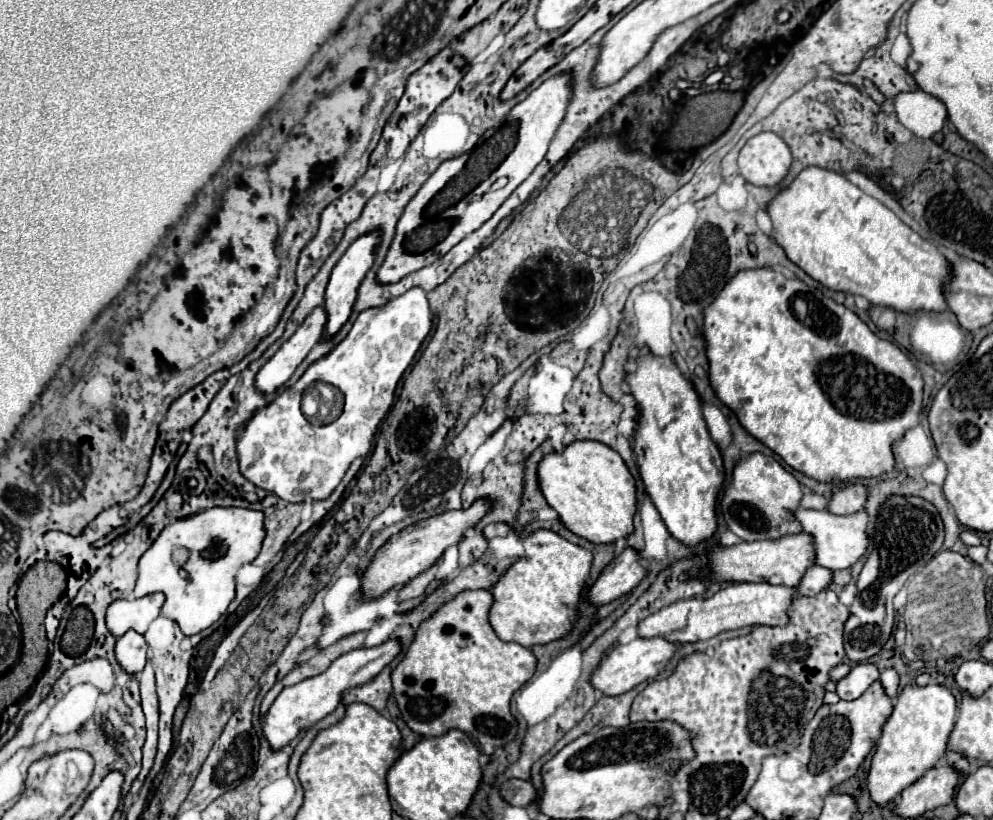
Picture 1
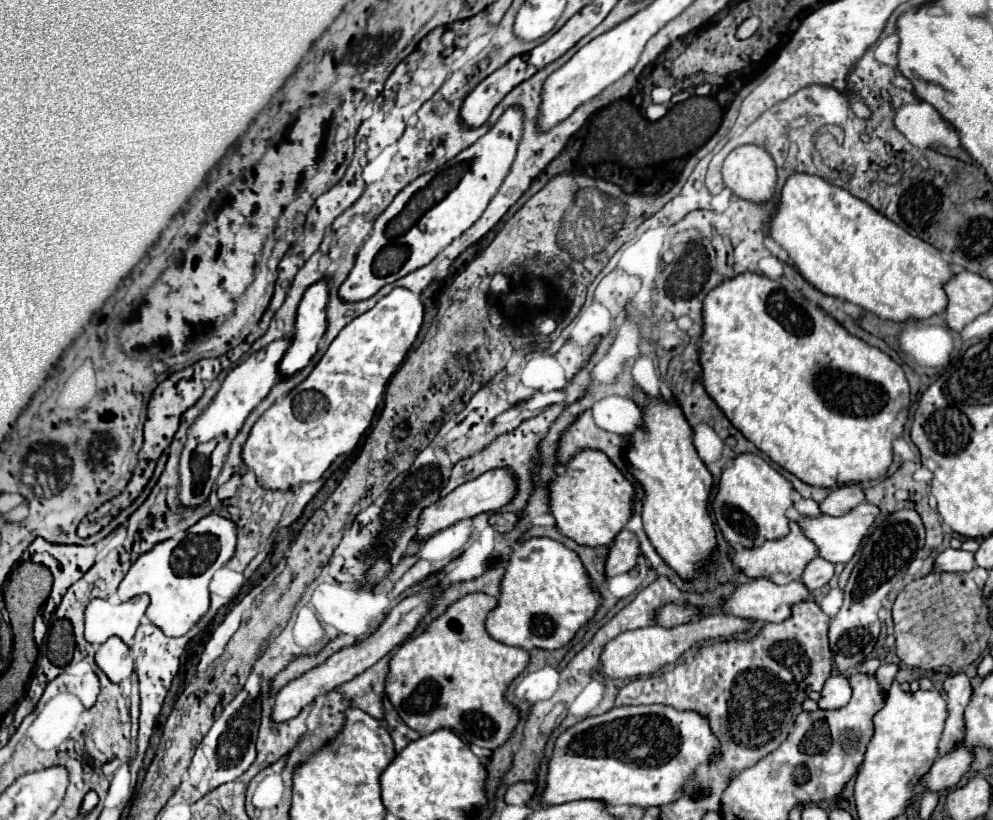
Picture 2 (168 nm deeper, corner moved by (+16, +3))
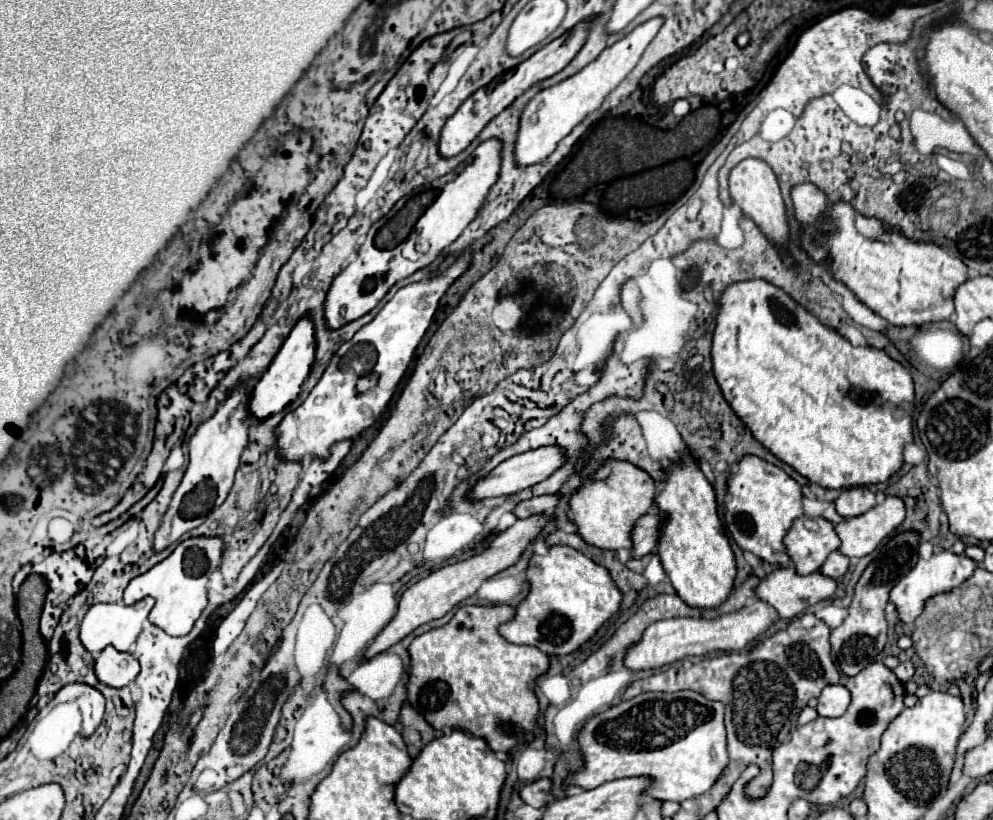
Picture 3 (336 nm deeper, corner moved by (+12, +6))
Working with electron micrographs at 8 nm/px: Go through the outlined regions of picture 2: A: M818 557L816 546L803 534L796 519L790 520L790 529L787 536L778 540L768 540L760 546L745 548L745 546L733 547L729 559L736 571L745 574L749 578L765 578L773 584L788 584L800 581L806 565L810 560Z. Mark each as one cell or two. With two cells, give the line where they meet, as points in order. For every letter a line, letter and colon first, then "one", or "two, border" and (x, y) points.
A: one

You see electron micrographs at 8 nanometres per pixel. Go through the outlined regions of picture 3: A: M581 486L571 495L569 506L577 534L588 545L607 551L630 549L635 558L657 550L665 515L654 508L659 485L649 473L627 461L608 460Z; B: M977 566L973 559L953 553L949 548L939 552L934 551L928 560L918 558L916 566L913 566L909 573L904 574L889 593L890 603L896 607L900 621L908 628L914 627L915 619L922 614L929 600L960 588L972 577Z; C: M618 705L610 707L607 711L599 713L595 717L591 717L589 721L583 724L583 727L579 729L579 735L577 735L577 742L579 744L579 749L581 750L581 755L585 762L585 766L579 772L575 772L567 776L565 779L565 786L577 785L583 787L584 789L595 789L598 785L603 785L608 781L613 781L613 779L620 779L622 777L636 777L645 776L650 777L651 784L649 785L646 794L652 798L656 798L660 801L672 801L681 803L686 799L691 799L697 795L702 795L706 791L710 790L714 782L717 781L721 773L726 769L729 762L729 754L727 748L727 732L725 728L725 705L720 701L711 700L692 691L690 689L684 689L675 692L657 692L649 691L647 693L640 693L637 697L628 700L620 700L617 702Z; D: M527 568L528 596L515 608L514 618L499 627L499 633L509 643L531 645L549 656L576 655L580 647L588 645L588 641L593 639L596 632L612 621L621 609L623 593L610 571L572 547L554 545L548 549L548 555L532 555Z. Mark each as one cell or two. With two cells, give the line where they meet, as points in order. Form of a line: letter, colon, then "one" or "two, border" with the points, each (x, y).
A: two, border (654, 508), (651, 508), (634, 524), (630, 535), (631, 550)
B: one
C: one
D: one

